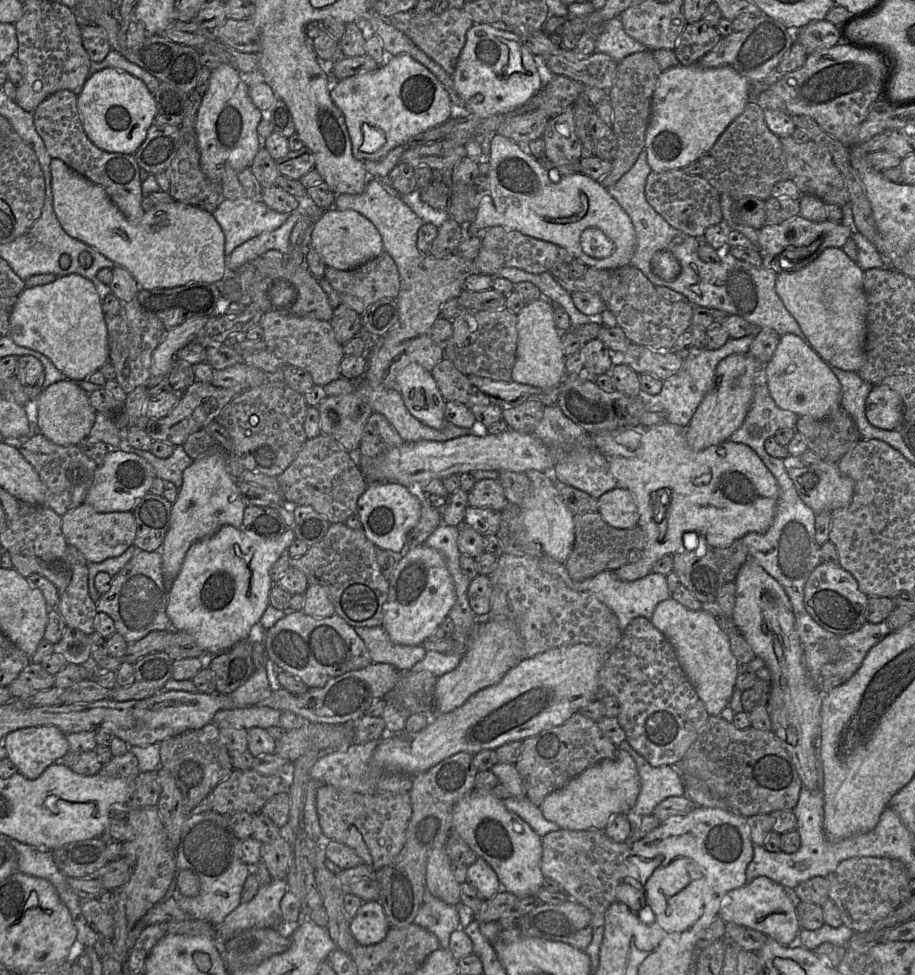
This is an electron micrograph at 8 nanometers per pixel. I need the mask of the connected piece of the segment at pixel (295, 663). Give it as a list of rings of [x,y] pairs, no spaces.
[[[303,611],[286,614],[266,631],[264,645],[270,660],[310,688],[323,687],[333,677],[372,663],[368,648],[355,628],[336,613],[326,618],[315,618]]]

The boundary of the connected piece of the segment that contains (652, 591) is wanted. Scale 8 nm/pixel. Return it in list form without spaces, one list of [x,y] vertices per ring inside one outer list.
[[[541,555],[538,557],[538,560],[540,567],[544,571],[561,578],[569,588],[593,593],[616,615],[621,631],[624,631],[637,617],[651,619],[656,606],[671,597],[667,576],[663,574],[652,572],[635,581],[622,581],[616,576],[614,571],[607,570],[583,581],[575,581],[569,576],[565,563],[559,562],[547,555]]]

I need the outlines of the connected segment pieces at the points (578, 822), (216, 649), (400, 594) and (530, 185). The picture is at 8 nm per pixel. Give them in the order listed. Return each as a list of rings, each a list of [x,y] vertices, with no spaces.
[[[617,748],[616,754],[587,768],[564,787],[546,796],[539,806],[544,818],[561,829],[572,831],[604,830],[616,814],[627,814],[640,792],[640,777],[632,756]]]
[[[223,525],[214,535],[201,539],[189,548],[180,572],[169,591],[166,613],[173,628],[192,635],[197,644],[209,654],[198,657],[203,668],[209,668],[213,656],[229,651],[249,637],[253,625],[260,621],[269,604],[269,594],[274,584],[270,571],[273,564],[296,539],[294,531],[287,529],[274,539],[263,538],[253,531]]]
[[[421,544],[398,561],[389,581],[382,627],[393,643],[421,645],[443,622],[456,601],[454,582],[444,556]]]
[[[496,133],[490,140],[488,180],[489,190],[474,211],[472,221],[460,224],[462,239],[470,239],[476,235],[482,239],[482,233],[486,229],[502,226],[563,247],[574,259],[580,260],[587,267],[616,269],[630,265],[637,245],[634,226],[628,214],[599,181],[573,170],[545,169],[524,146]]]

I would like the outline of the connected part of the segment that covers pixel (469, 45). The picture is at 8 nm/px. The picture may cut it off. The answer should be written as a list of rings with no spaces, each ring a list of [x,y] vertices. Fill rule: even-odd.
[[[474,23],[466,33],[466,41],[451,78],[457,94],[470,114],[487,118],[513,111],[527,103],[555,74],[534,57],[514,33],[490,24]]]

